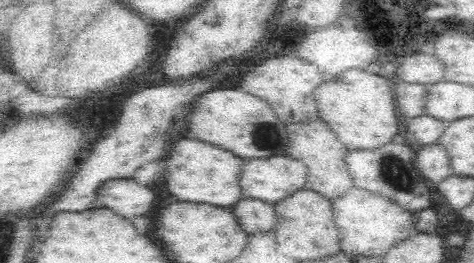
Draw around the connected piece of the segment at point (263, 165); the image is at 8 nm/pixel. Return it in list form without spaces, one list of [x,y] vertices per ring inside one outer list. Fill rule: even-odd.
[[[287,156],[247,160],[241,168],[239,188],[243,198],[277,202],[305,186],[305,165]]]

